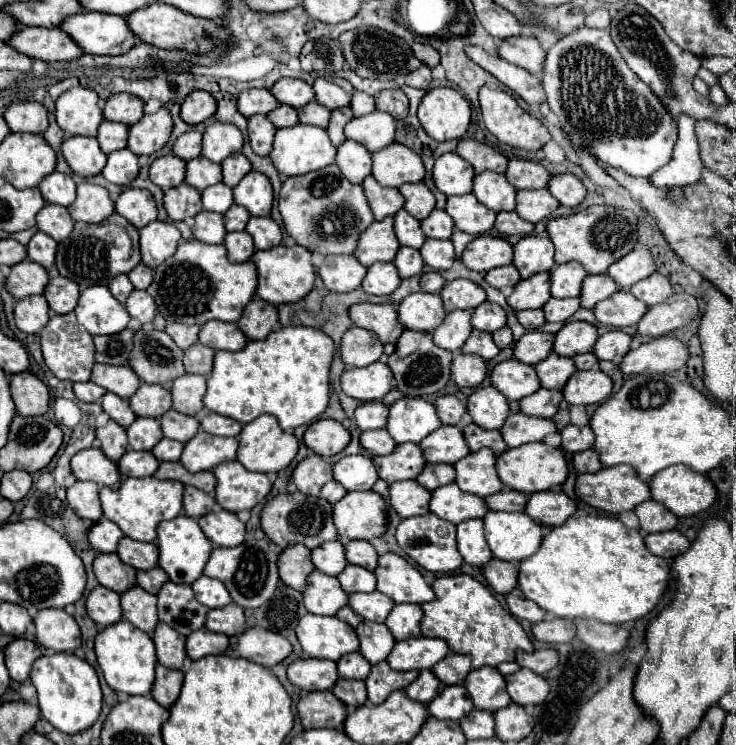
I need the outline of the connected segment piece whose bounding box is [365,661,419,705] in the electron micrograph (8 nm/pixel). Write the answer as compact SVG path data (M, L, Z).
M381 661L381 663L373 665L371 673L365 679L369 703L373 703L373 705L383 703L389 697L389 693L405 689L417 677L419 677L419 671L405 671L405 673L391 671L391 667L387 665L387 661Z

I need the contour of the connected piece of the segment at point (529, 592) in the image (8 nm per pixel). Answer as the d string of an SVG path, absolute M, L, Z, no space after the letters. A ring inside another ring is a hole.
M569 517L563 525L553 527L531 559L519 563L519 589L547 613L589 615L601 623L625 623L647 615L661 599L669 581L669 563L647 551L639 529L627 529L617 517Z

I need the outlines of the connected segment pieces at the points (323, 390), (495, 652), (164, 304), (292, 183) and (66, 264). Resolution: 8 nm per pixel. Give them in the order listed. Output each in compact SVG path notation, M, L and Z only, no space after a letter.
M281 327L271 331L263 341L249 341L241 351L217 351L213 371L207 379L207 393L203 403L209 411L237 419L243 425L263 413L275 415L281 429L285 431L293 431L299 425L309 425L319 419L329 403L329 365L333 353L335 347L331 337L313 327Z
M443 575L433 583L435 599L431 603L423 603L423 619L421 619L421 635L423 637L439 637L447 641L449 649L453 653L465 653L473 657L473 667L475 667L475 653L477 653L477 667L497 667L503 661L515 661L515 651L533 651L533 645L529 645L529 637L523 631L523 627L513 619L509 613L503 611L499 601L491 595L489 589L485 589L479 581L475 581L469 575Z
M183 241L177 253L155 269L147 293L155 299L159 313L167 323L203 325L211 319L237 321L243 307L251 301L257 287L257 271L251 261L229 263L223 245L205 245L201 241Z
M327 165L299 177L289 177L279 193L279 211L287 233L299 245L321 255L353 253L357 237L367 229L367 225L373 223L361 185L349 183L337 165Z
M113 213L105 221L97 225L87 225L87 223L75 223L71 235L63 239L57 247L57 271L73 279L81 289L91 287L91 285L109 285L109 281L121 273L129 273L133 269L133 257L135 265L141 261L139 257L139 235L129 233L127 229L135 229L125 217L119 213Z

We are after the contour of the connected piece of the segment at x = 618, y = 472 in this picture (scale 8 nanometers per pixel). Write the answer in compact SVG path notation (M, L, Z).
M615 465L615 467L607 467L607 469L603 467L601 471L591 473L591 475L589 473L587 475L579 475L577 483L575 483L575 493L577 493L577 499L581 499L583 503L587 503L587 505L591 505L595 509L601 509L605 513L611 513L611 515L619 515L623 511L631 511L639 503L651 499L647 483L641 481L635 475L633 467L627 467L627 465Z

